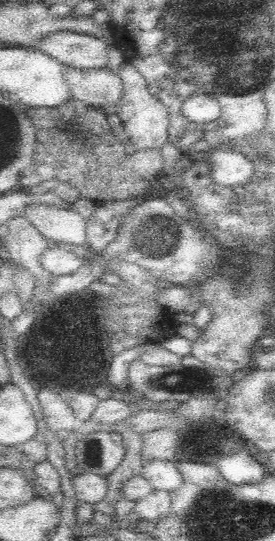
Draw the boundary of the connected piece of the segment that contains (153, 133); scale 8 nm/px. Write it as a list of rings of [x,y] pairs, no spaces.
[[[132,63],[121,65],[117,74],[124,88],[123,96],[117,105],[117,115],[124,126],[127,142],[134,145],[136,150],[161,148],[168,142],[167,129],[170,115],[167,107],[149,92],[146,79]]]

